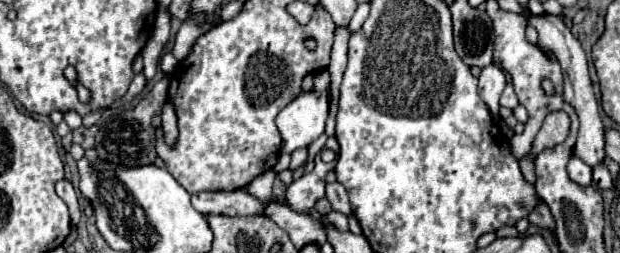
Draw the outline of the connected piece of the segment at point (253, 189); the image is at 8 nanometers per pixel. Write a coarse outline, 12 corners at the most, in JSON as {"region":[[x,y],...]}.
{"region":[[275,173],[257,175],[243,191],[261,201],[263,207],[275,201],[271,191]]}

